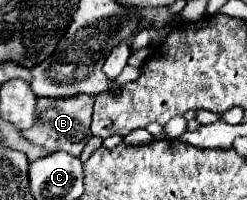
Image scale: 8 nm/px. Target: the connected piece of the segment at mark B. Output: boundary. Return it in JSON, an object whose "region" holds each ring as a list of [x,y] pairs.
{"region":[[[79,94],[71,98],[39,98],[37,100],[37,124],[29,130],[23,130],[21,134],[33,142],[39,144],[51,152],[65,150],[73,156],[81,156],[85,142],[89,140],[91,132],[91,112],[93,112],[93,96]]]}

